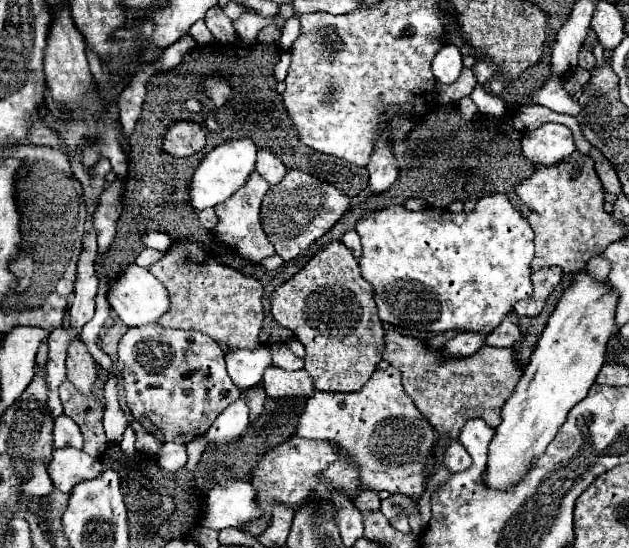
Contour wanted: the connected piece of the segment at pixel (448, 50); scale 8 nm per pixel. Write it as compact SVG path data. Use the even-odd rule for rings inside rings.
M444 45L432 61L432 73L436 81L450 85L460 77L460 71L462 71L460 49L456 45Z

